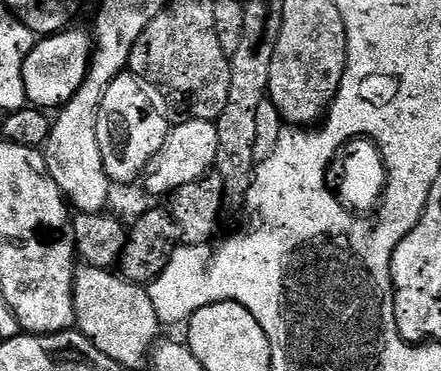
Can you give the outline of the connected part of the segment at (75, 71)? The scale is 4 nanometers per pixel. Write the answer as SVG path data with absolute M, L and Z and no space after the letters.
M63 30L39 39L35 43L33 53L22 63L26 98L33 107L43 110L61 109L86 81L92 57L92 36L89 31L86 31L87 33L70 31Z

